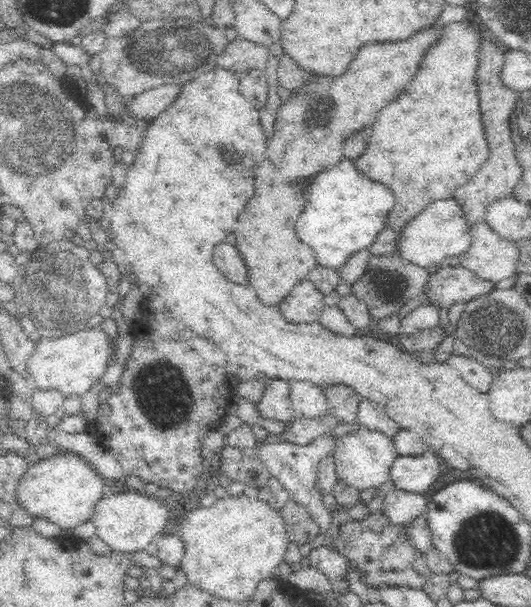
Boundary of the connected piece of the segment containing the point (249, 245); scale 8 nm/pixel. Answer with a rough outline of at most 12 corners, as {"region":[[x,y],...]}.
{"region":[[435,35],[367,43],[281,98],[237,247],[277,303],[316,264],[296,226],[343,141]]}

